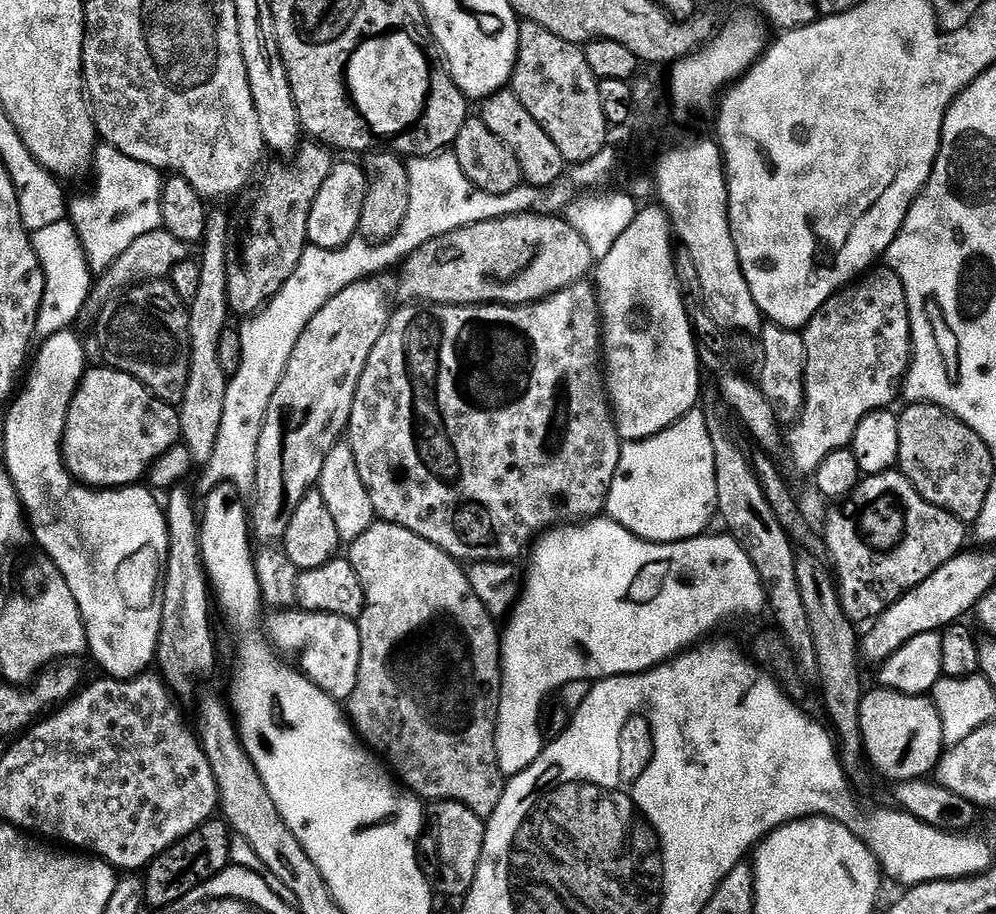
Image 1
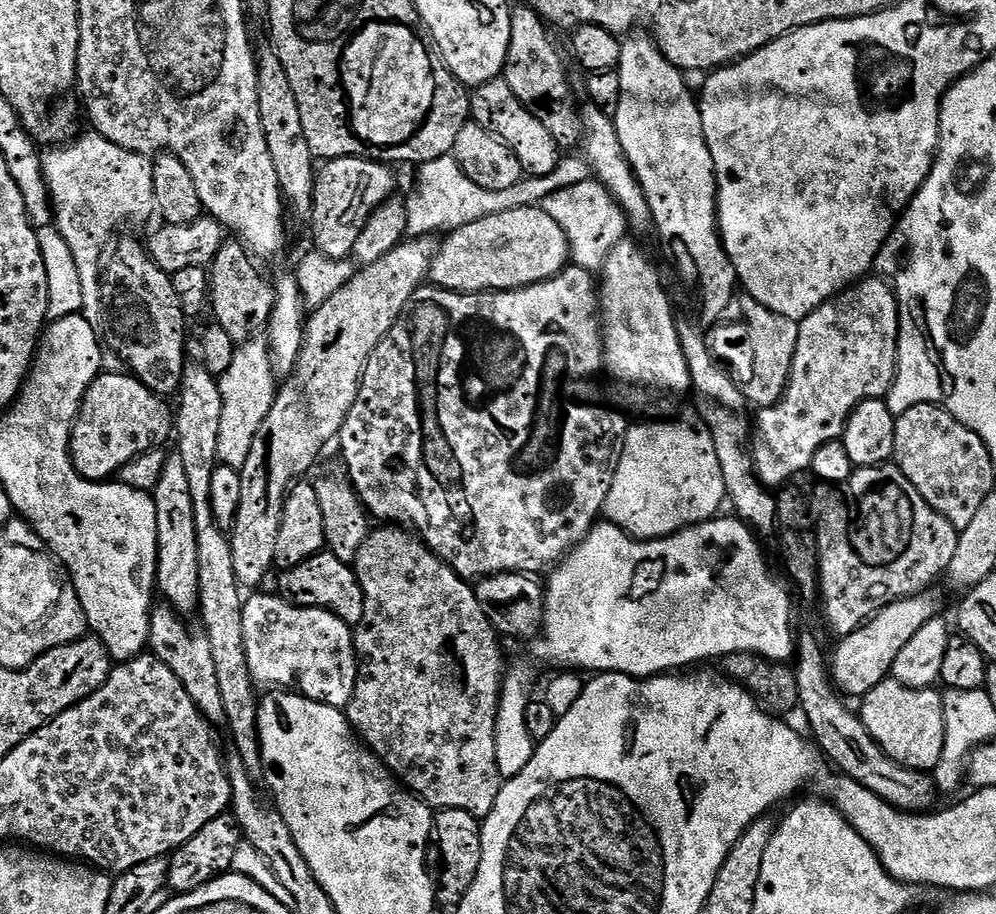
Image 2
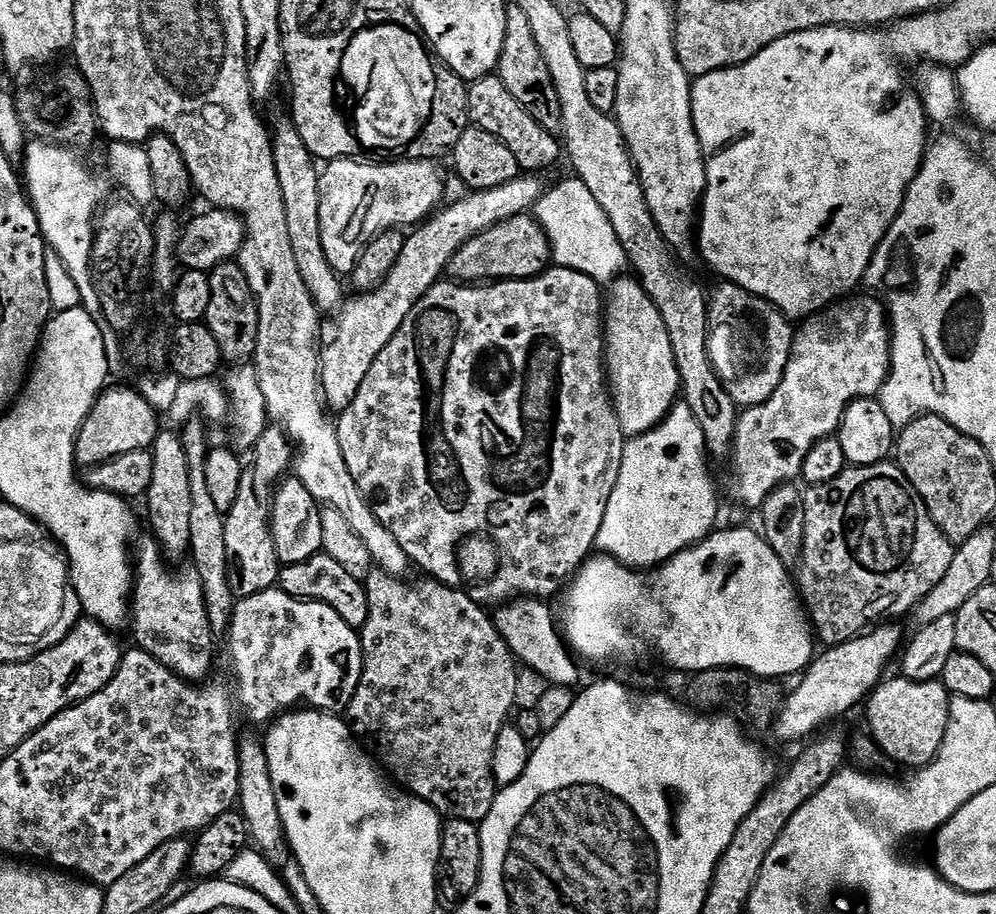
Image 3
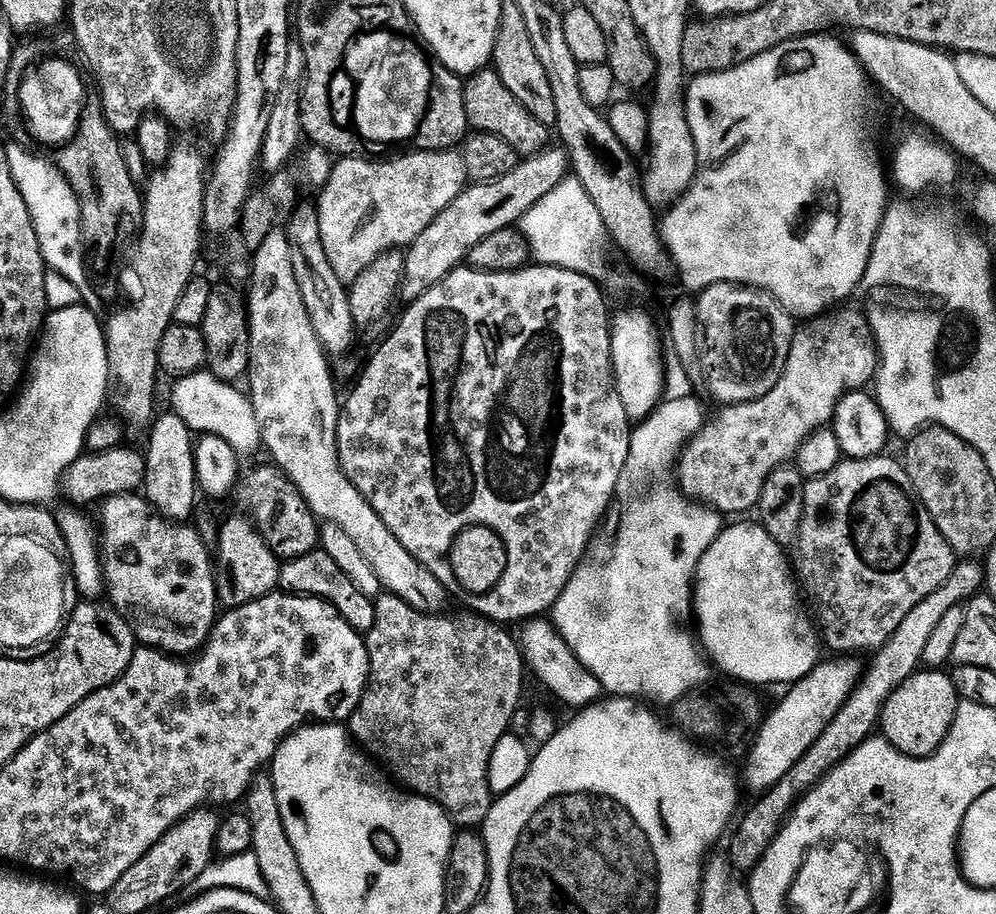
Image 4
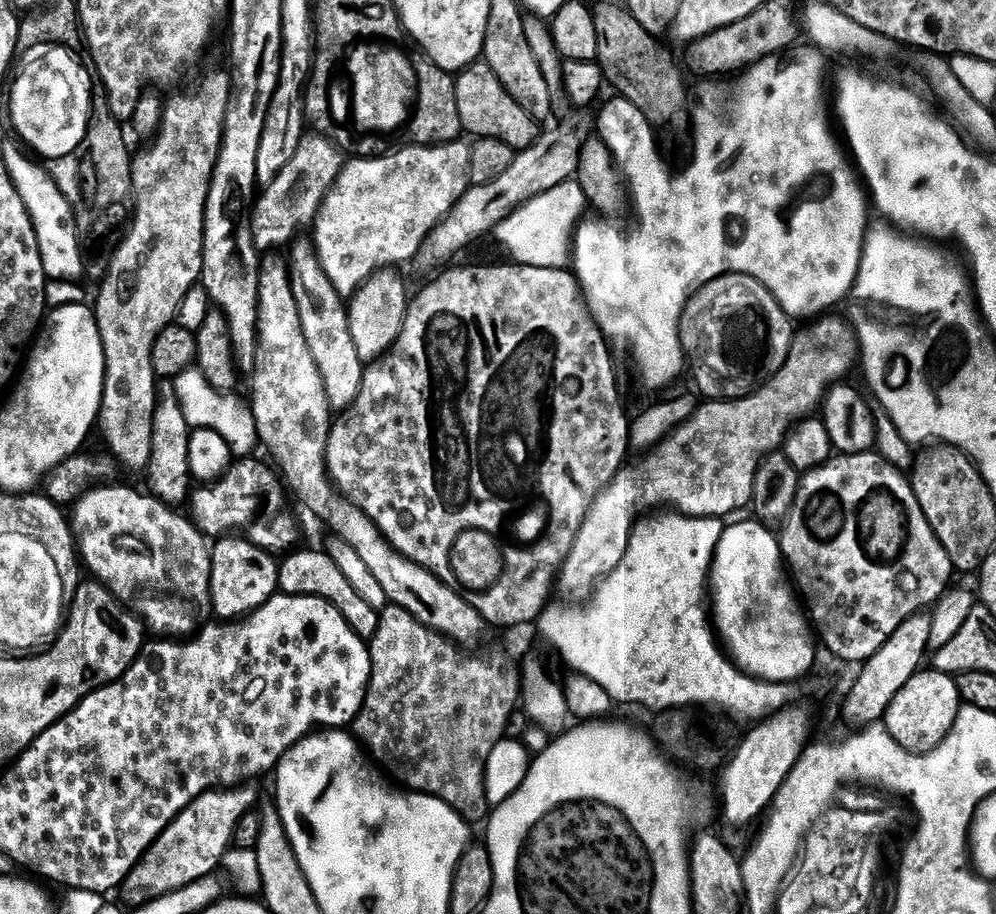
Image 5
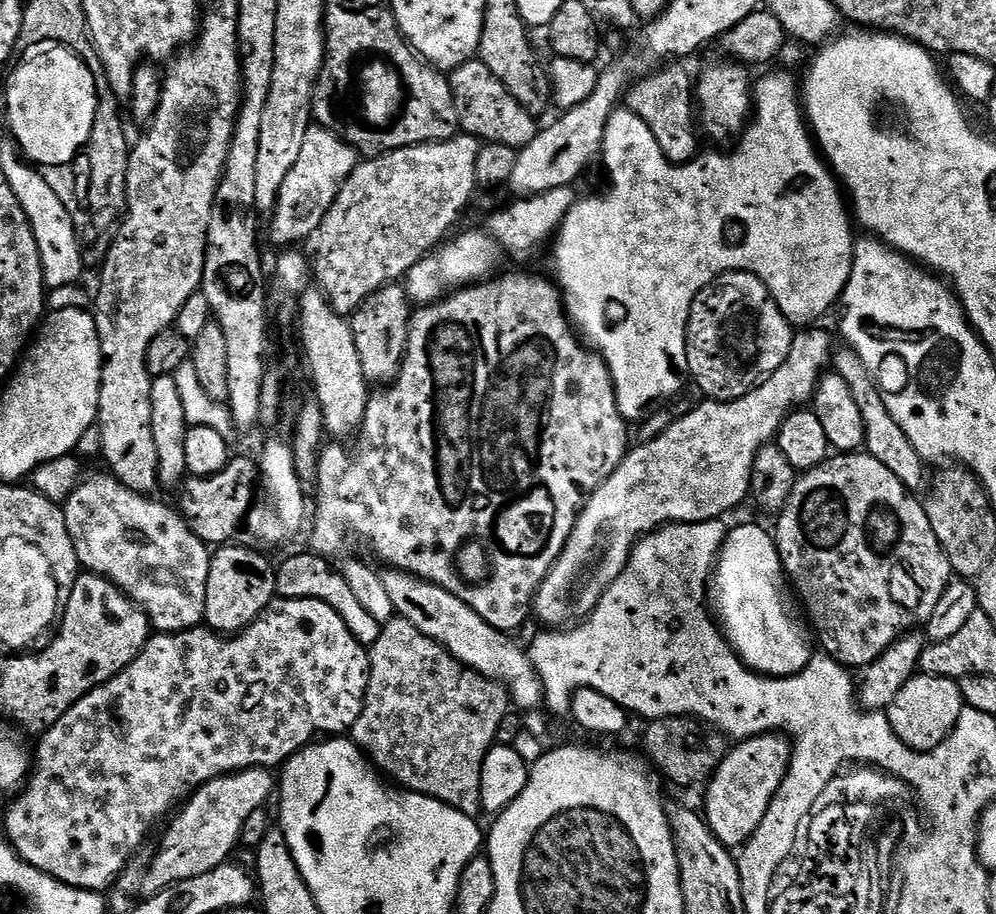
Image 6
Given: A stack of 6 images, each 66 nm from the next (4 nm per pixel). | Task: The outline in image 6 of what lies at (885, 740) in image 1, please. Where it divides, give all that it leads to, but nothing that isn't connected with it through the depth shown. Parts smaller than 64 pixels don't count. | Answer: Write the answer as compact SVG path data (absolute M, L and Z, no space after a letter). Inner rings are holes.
M916 674L898 690L886 709L886 715L894 734L906 747L915 752L932 752L956 729L958 718L964 710L960 685L955 679Z

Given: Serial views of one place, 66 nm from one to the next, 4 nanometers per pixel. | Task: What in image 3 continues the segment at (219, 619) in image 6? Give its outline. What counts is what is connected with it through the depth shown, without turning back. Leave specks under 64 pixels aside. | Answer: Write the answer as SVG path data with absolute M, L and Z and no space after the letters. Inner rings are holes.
M268 426L251 449L250 455L252 465L249 463L245 467L244 481L238 486L238 498L234 498L234 506L224 517L226 566L230 590L237 598L253 596L268 588L277 587L282 565L275 553L272 537L272 500L273 493L294 464L293 445L287 432L279 426Z

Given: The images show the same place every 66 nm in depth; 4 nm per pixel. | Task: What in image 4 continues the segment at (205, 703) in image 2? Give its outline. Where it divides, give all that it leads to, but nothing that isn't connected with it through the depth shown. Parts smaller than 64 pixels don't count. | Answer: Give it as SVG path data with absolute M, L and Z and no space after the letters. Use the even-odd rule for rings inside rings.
M143 495L110 496L103 501L103 508L102 567L106 594L112 598L111 607L132 627L132 632L143 647L167 652L173 658L188 658L199 653L208 643L218 619L216 573L209 545L205 544L195 527L179 526L165 520Z

